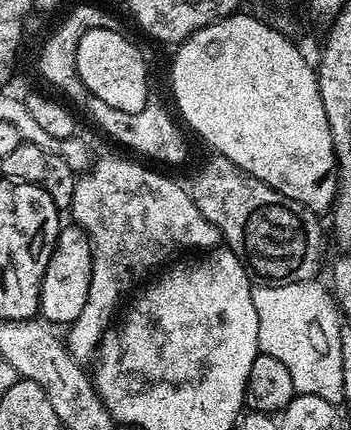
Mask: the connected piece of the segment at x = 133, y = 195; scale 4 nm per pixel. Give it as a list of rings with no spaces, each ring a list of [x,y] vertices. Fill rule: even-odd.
[[[103,157],[100,161],[98,158],[76,180],[73,191],[70,220],[87,232],[93,255],[85,307],[66,330],[67,337],[65,333],[67,350],[80,363],[94,358],[103,334],[116,320],[115,308],[123,292],[135,281],[135,273],[165,260],[166,249],[210,251],[221,241],[217,227],[197,211],[190,192],[184,186],[182,189],[173,178],[158,173],[163,172],[158,168],[127,157]]]

